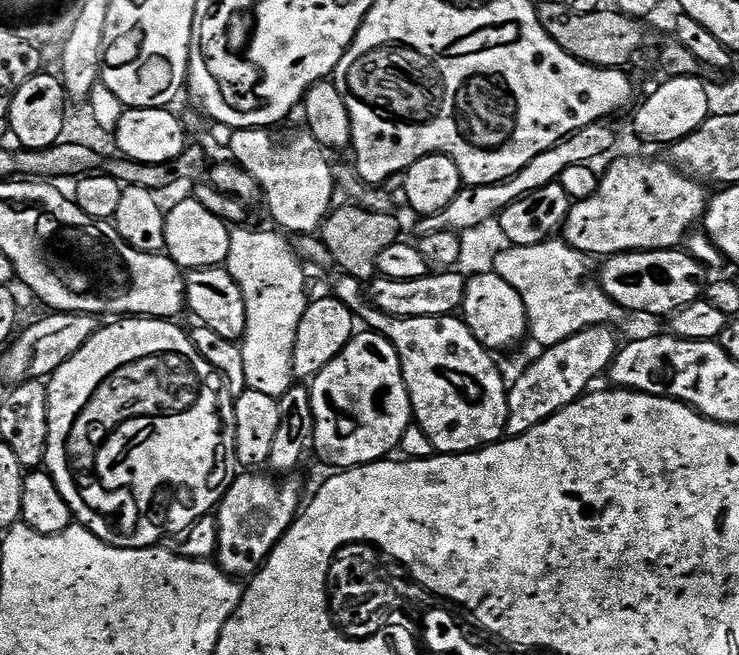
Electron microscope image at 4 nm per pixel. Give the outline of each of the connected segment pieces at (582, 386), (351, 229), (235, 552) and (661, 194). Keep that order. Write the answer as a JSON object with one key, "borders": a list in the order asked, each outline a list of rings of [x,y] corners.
{"borders":[[[[608,326],[587,328],[566,342],[543,349],[540,357],[517,378],[511,381],[508,390],[508,430],[509,437],[521,436],[534,426],[546,422],[558,410],[570,406],[593,387],[600,375],[607,373],[616,357],[618,343],[613,329]]],[[[352,202],[342,209],[330,211],[319,228],[318,236],[324,241],[331,263],[336,263],[345,276],[353,276],[361,282],[373,279],[377,275],[376,267],[382,250],[401,239],[400,224],[392,215],[391,211],[372,212]]],[[[256,470],[237,475],[214,512],[218,522],[218,544],[214,560],[229,576],[255,576],[302,508],[300,484],[292,480],[296,478],[281,479],[284,481],[279,484],[275,475],[260,475],[264,474]]],[[[624,156],[614,161],[602,172],[598,190],[591,192],[584,200],[575,201],[568,211],[562,229],[564,243],[589,258],[607,258],[623,252],[679,249],[695,229],[692,227],[703,221],[710,192],[700,181],[664,160]]]]}

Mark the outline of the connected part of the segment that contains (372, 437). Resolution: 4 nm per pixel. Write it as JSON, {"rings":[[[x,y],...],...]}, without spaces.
{"rings":[[[371,330],[357,331],[348,345],[337,354],[334,359],[325,366],[320,373],[310,380],[310,391],[312,394],[312,414],[314,418],[314,432],[312,434],[312,448],[328,464],[333,464],[333,469],[343,470],[345,468],[357,468],[363,464],[373,464],[375,460],[391,457],[399,449],[402,434],[406,434],[408,427],[414,423],[412,419],[412,403],[410,394],[406,390],[406,382],[402,374],[402,366],[398,358],[398,350],[384,336]]]}

